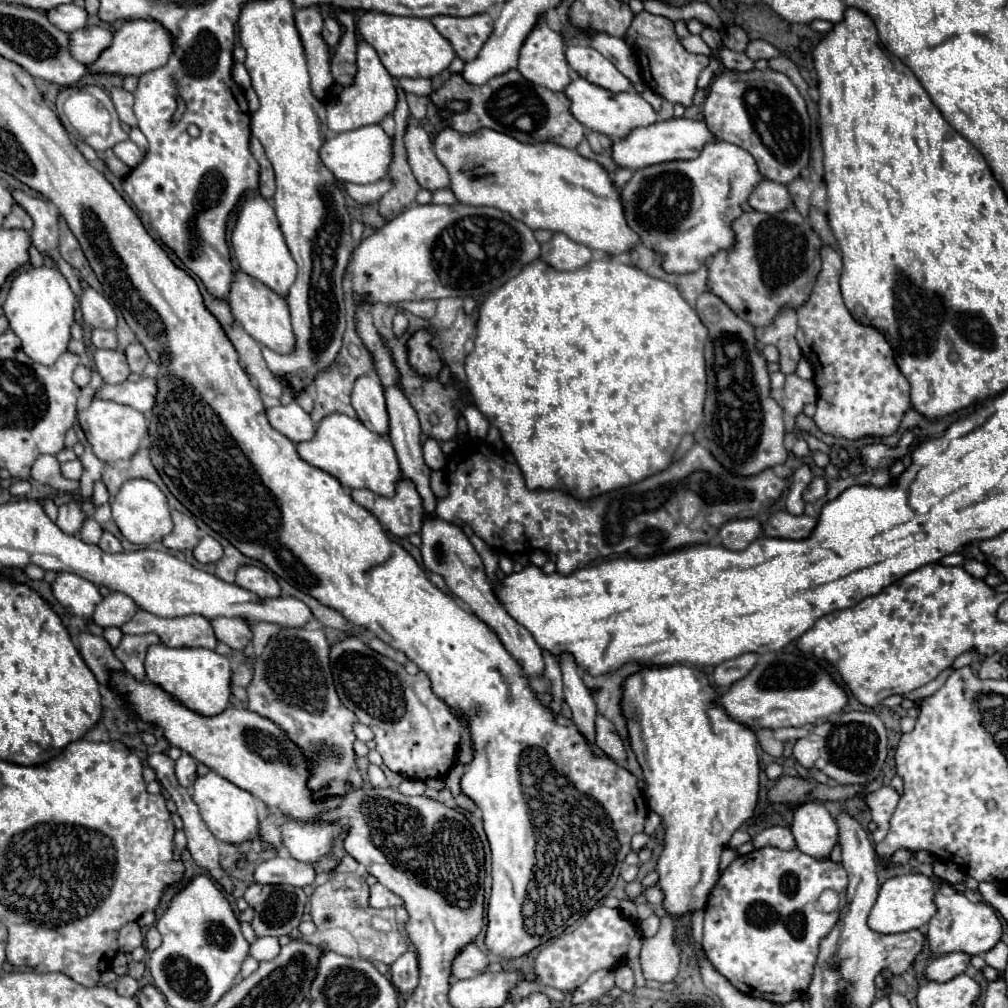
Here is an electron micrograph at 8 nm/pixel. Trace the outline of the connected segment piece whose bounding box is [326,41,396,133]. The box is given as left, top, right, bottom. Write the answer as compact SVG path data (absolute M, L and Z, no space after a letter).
M360 41L360 45L358 45L356 67L358 67L358 71L356 71L356 79L352 81L352 87L344 87L340 91L340 95L336 95L334 99L330 99L326 103L328 127L332 131L336 131L336 133L352 131L352 129L358 129L358 127L364 127L364 125L380 123L396 107L394 79L390 77L390 73L380 63L376 51L368 43L364 43L364 41Z

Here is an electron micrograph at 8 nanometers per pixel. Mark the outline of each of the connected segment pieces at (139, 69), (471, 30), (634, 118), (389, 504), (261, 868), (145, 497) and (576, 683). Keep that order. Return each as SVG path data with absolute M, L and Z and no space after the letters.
M140 19L140 21L126 21L122 23L112 37L112 45L106 47L96 63L88 65L88 71L94 75L142 75L152 69L162 67L168 57L172 55L172 37L166 33L166 29L152 21L152 19Z
M478 13L470 17L450 17L436 15L430 19L436 31L450 41L456 55L468 63L476 59L480 47L492 33L492 17L488 13Z
M578 77L574 81L568 83L568 87L564 89L564 93L568 95L570 101L570 111L572 115L588 129L598 131L608 135L610 139L622 139L626 137L632 129L636 127L644 127L644 125L652 125L658 121L658 113L652 109L652 105L648 101L644 101L638 93L626 91L626 93L610 93L598 85L588 83L586 79Z
M400 481L400 493L392 499L374 495L368 489L352 489L352 499L368 509L394 537L408 537L420 533L424 521L422 499L412 483Z
M276 855L264 863L260 863L254 871L254 879L264 885L280 885L288 883L294 887L304 887L314 883L316 871L312 863L300 863L288 855Z
M132 479L120 487L112 503L112 517L120 533L130 543L136 545L150 545L154 541L162 541L162 537L172 531L172 519L170 519L170 507L166 495L148 479Z
M560 655L560 669L564 675L564 699L572 709L572 721L578 731L594 743L596 739L596 705L590 697L590 691L584 687L578 667L570 655Z

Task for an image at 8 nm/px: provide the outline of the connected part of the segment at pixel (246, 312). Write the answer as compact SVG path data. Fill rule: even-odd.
M244 271L234 273L230 293L228 293L228 305L232 309L234 319L256 341L260 341L262 345L270 347L276 353L290 353L294 349L294 333L290 327L290 313L288 313L286 299L276 295L274 291L268 291L264 283L260 283L258 279L252 279L250 275L244 275Z

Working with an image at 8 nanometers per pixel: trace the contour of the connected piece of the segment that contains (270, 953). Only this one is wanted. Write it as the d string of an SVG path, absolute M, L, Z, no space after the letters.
M260 937L260 939L256 939L256 943L250 945L250 955L252 955L256 961L274 959L278 953L280 953L278 939L272 939L272 937Z

